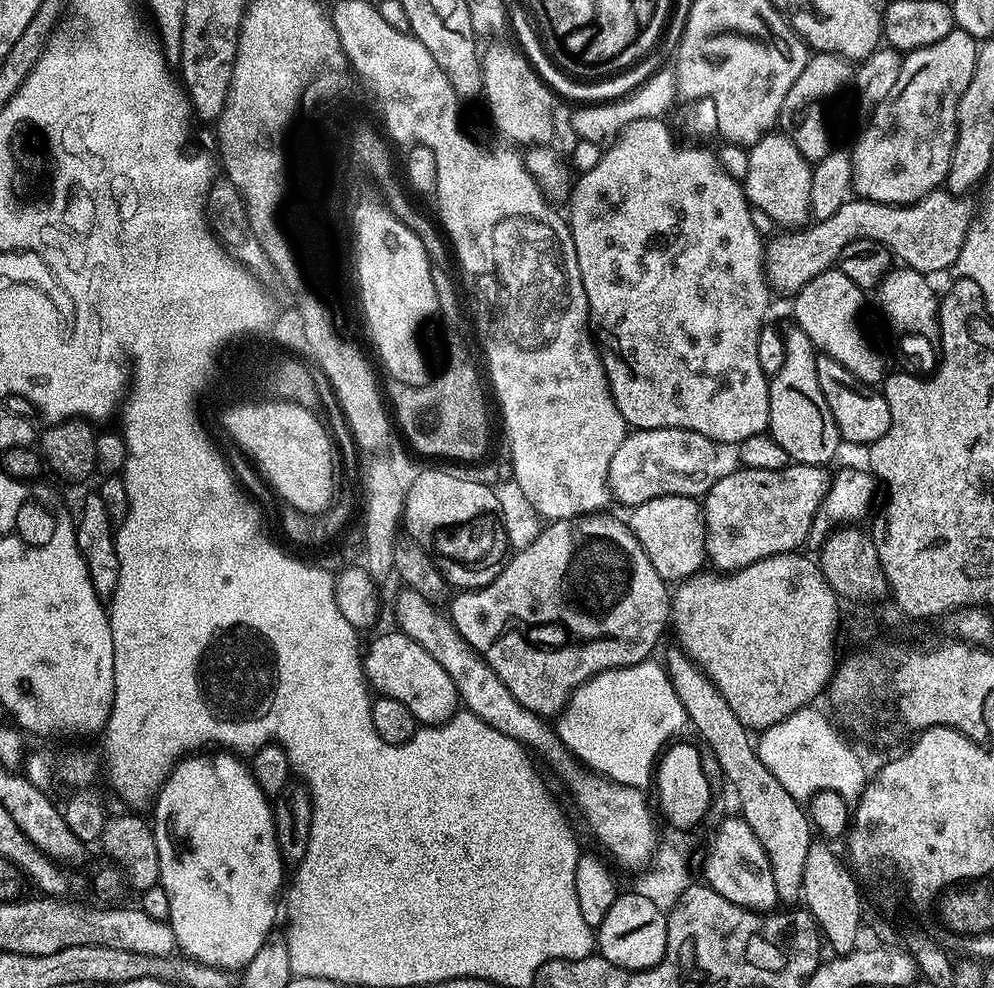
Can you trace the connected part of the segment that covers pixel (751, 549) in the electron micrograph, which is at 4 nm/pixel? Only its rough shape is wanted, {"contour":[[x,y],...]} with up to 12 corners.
{"contour":[[740,466],[702,498],[731,574],[808,539],[827,467]]}

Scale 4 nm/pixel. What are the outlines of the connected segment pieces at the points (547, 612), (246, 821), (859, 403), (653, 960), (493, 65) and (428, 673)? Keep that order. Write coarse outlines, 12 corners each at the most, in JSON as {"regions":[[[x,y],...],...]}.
{"regions":[[[551,521],[458,634],[535,716],[649,659],[669,585],[627,523]],[[239,755],[176,761],[150,815],[176,947],[243,969],[285,861]],[[817,355],[818,386],[845,445],[890,430],[879,387]],[[621,891],[595,933],[615,968],[643,972],[666,954],[668,917]],[[515,47],[483,55],[482,100],[516,146],[551,145],[554,93]],[[382,633],[363,653],[381,696],[421,725],[458,711],[450,674],[414,638]]]}

